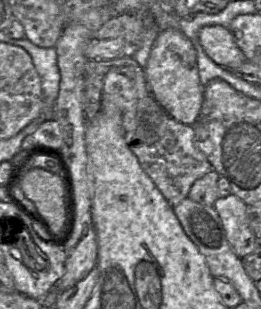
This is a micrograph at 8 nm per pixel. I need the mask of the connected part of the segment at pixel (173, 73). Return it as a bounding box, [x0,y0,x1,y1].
[144,29,204,125]

